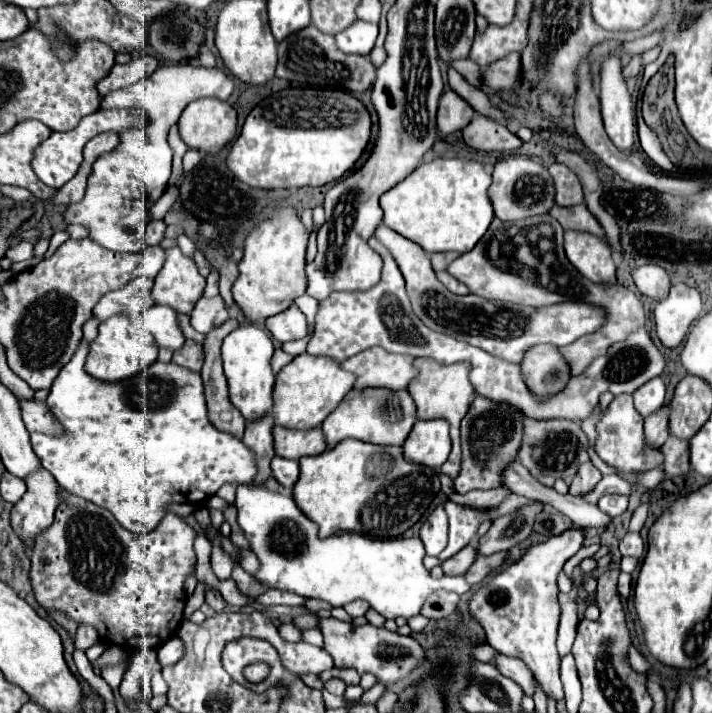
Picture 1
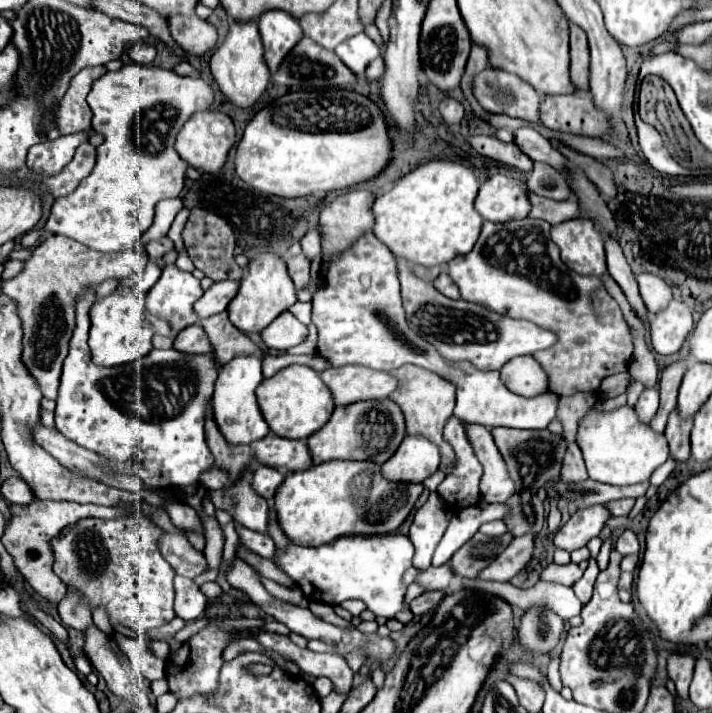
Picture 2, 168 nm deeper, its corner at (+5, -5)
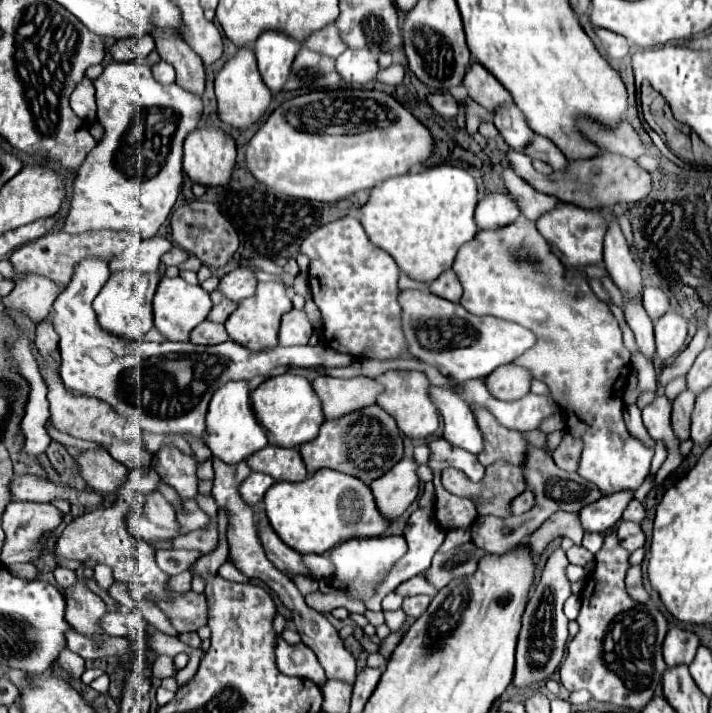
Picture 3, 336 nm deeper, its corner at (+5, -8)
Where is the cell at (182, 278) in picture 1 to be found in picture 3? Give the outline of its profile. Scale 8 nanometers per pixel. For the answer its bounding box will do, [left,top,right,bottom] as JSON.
[154,277,212,341]

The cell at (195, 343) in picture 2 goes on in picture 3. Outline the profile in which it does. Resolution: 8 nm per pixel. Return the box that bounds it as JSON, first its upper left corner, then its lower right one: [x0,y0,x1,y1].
[190,321,228,345]

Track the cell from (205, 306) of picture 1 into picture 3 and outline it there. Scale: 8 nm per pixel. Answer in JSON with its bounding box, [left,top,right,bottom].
[218,269,258,303]

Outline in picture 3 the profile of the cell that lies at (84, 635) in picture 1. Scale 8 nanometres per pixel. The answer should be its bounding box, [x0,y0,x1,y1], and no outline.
[54,567,78,589]

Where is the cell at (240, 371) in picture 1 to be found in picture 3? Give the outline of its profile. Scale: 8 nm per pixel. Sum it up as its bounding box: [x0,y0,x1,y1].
[206,381,268,463]

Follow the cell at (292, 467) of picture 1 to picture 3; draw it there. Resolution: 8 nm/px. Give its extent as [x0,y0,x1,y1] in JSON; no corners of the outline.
[240,473,274,505]

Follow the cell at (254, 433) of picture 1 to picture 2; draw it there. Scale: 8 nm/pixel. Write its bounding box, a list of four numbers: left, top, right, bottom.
[210,472,268,534]

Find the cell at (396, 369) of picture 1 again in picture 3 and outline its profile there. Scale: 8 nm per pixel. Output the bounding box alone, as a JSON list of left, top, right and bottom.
[312,375,384,419]

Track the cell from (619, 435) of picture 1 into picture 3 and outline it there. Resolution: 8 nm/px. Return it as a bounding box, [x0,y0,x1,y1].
[452,217,654,495]

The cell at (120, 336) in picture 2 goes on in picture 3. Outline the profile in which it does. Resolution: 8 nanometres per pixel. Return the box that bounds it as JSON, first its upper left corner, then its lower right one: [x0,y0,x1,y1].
[94,269,158,341]

